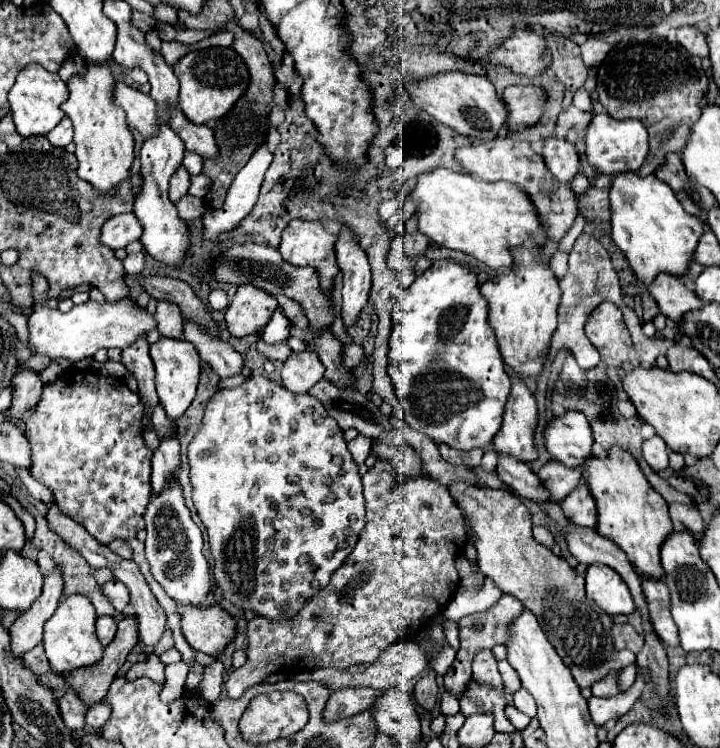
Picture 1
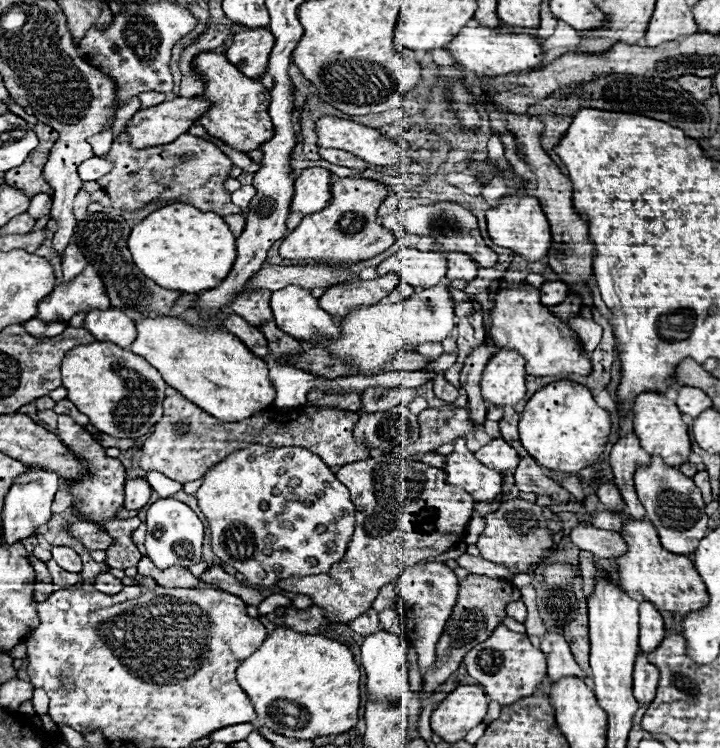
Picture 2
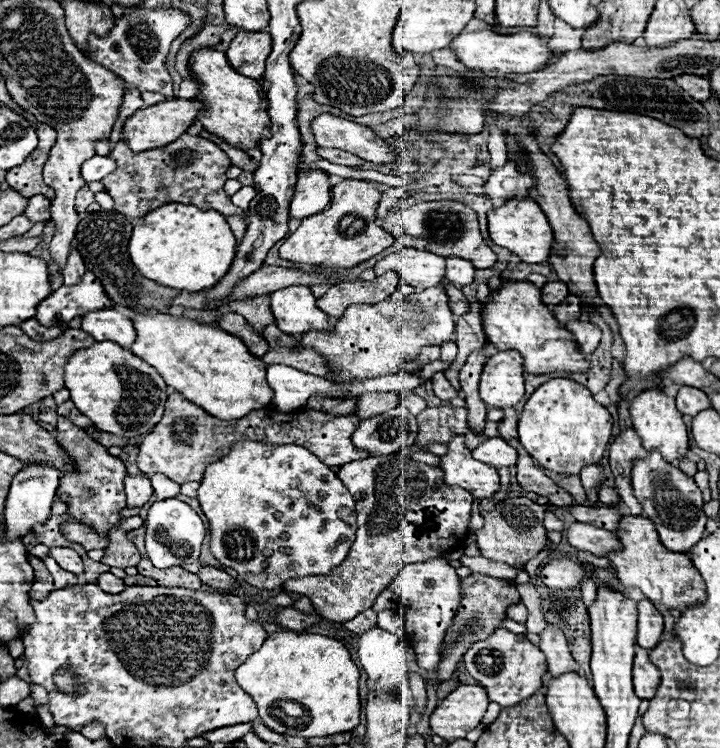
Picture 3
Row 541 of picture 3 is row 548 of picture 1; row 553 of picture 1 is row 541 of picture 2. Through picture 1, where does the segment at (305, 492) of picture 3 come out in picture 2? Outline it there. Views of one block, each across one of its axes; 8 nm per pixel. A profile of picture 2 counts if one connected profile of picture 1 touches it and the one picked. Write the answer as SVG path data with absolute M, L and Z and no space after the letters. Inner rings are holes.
M248 444L226 456L224 462L208 468L196 498L212 532L212 552L222 564L234 566L252 586L270 588L288 576L328 572L332 564L344 558L356 524L348 488L336 480L316 454L300 446L270 448Z

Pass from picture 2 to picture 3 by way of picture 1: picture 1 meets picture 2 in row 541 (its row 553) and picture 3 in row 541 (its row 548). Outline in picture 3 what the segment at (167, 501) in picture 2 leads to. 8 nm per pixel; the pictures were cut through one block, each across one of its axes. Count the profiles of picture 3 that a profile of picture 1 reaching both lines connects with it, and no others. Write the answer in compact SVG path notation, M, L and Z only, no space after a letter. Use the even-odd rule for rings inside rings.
M176 498L154 502L148 510L146 526L148 526L146 552L152 564L156 564L156 568L170 568L170 566L184 566L184 564L198 562L206 528L198 518L198 514L188 504Z

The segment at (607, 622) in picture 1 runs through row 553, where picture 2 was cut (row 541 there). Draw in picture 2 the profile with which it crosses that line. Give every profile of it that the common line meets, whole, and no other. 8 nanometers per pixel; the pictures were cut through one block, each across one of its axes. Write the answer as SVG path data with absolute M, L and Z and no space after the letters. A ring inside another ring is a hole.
M514 498L502 502L496 512L486 514L486 528L480 534L476 546L482 558L496 564L504 564L514 574L520 574L520 572L530 572L530 564L538 562L544 550L554 548L550 534L552 532L546 528L546 518L542 516L542 506L522 498Z

